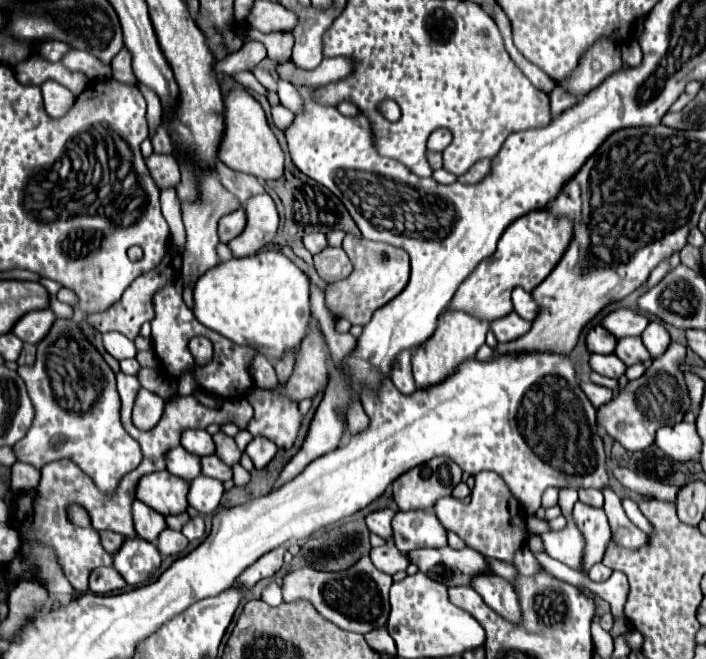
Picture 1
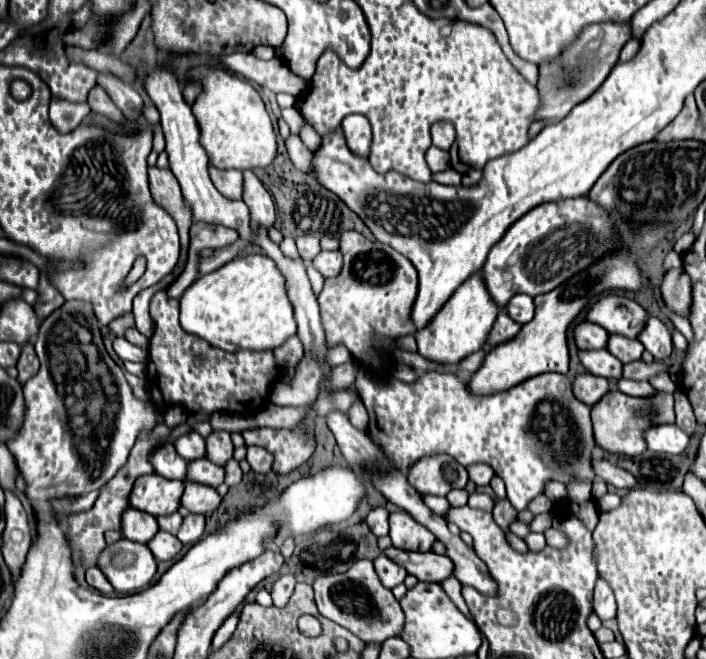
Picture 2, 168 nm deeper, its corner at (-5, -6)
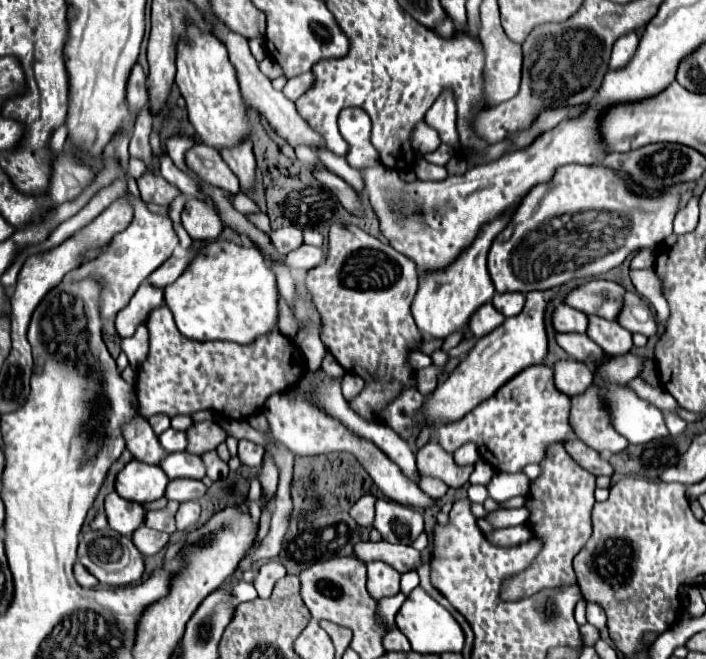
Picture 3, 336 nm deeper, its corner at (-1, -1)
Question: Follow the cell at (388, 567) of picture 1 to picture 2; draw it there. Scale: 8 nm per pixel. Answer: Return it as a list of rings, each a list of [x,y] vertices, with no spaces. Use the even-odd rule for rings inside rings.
[[[379,554],[375,560],[375,570],[381,578],[381,582],[385,584],[385,588],[395,588],[397,584],[401,584],[407,576],[405,568],[401,568],[399,564],[395,564],[393,560],[389,560],[385,554]]]

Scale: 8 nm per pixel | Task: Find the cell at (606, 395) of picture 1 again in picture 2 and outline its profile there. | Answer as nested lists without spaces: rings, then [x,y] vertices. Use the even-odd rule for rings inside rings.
[[[581,374],[573,382],[573,392],[581,402],[585,402],[587,406],[593,406],[597,404],[597,400],[601,400],[601,396],[605,396],[605,392],[609,392],[609,382],[607,378]]]

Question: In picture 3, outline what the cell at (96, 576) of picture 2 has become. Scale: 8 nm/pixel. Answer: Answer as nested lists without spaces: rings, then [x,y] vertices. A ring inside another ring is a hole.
[[[75,563],[75,567],[73,567],[73,575],[75,575],[75,579],[77,579],[77,583],[79,583],[81,587],[89,587],[89,589],[93,589],[93,587],[99,585],[99,581],[97,581],[93,575],[89,575],[89,571],[87,571],[81,563]]]

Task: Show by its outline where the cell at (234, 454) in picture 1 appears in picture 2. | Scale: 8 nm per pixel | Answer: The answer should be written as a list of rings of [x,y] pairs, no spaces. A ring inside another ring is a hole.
[[[211,432],[211,436],[207,438],[207,458],[219,466],[225,466],[233,458],[229,432]]]

